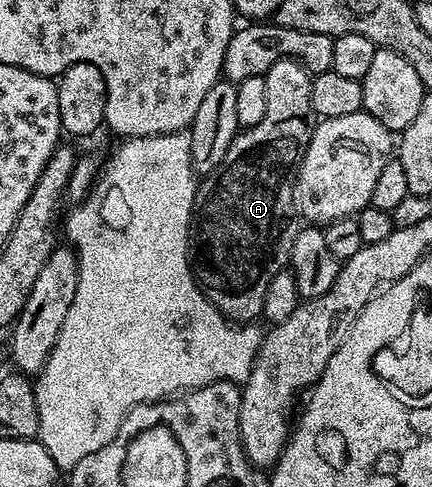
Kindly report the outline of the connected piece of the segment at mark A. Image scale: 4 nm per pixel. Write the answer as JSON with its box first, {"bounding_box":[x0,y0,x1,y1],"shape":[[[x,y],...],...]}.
{"bounding_box":[188,59,314,325],"shape":[[[279,59],[263,76],[266,81],[266,113],[262,113],[262,121],[258,121],[258,125],[243,128],[230,149],[226,149],[226,157],[218,161],[209,175],[203,176],[196,192],[196,206],[192,209],[192,223],[188,227],[190,266],[200,292],[225,319],[240,325],[263,316],[266,285],[270,285],[281,269],[289,266],[292,258],[292,246],[298,230],[296,173],[308,148],[314,123],[310,101],[312,75],[300,60]]]}

